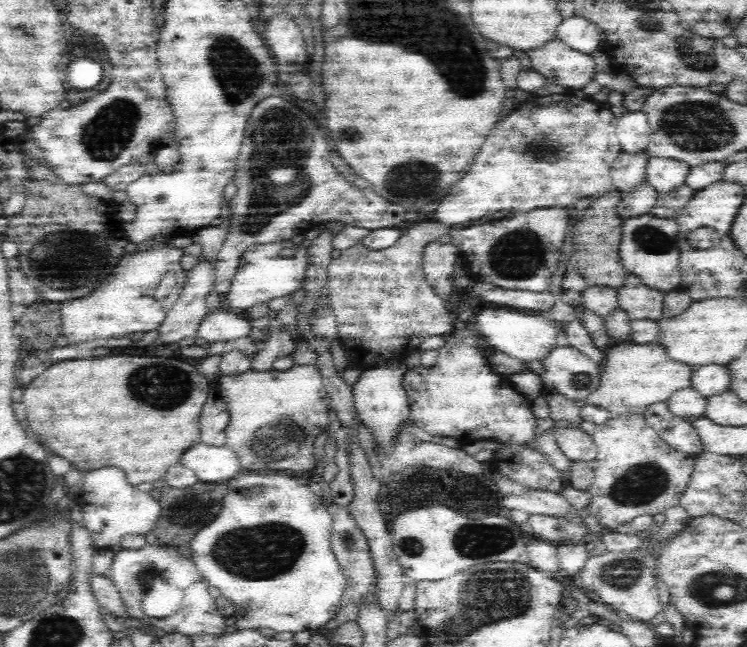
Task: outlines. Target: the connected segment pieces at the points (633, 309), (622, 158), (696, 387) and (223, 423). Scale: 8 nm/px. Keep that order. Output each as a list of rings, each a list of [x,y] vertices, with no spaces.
[[[628,276],[624,281],[624,286],[620,286],[617,292],[618,308],[626,312],[630,320],[656,320],[662,316],[662,302],[664,302],[664,294],[662,292],[654,292],[650,288],[646,288],[636,276]]]
[[[621,153],[610,167],[610,182],[613,190],[632,192],[634,188],[638,188],[640,182],[646,182],[644,170],[647,158],[646,153],[636,156]]]
[[[704,366],[694,368],[690,374],[690,388],[703,398],[720,395],[730,390],[730,374],[722,366]]]
[[[222,375],[210,381],[206,379],[206,403],[198,420],[200,441],[208,445],[224,445],[226,426],[230,424],[230,410],[226,399],[222,397]]]

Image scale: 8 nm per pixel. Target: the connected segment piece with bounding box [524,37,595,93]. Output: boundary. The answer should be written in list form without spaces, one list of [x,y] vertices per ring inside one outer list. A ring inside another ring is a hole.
[[[554,37],[536,49],[524,51],[530,60],[530,70],[546,80],[563,86],[568,92],[579,93],[595,73],[591,55],[578,52]]]

